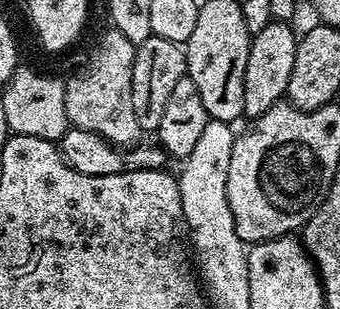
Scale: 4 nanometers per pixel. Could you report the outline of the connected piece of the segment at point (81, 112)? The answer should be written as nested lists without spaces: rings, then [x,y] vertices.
[[[106,29],[85,67],[64,80],[65,108],[70,124],[87,129],[121,149],[136,144],[140,140],[137,138],[143,135],[139,121],[135,121],[135,108],[131,102],[131,73],[135,69],[136,52],[137,44],[127,41],[123,33]]]

